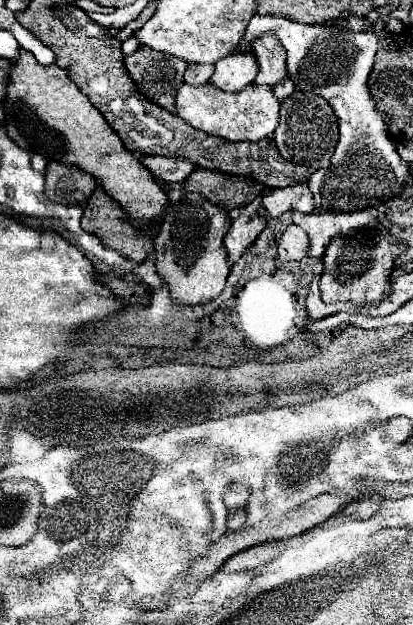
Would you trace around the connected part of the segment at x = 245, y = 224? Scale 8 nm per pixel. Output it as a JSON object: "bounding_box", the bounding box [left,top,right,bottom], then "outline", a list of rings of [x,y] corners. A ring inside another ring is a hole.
{"bounding_box":[225,214,265,262],"outline":[[[241,214],[231,222],[231,228],[225,236],[225,248],[231,262],[237,262],[251,242],[257,240],[265,228],[265,218],[259,214]]]}

